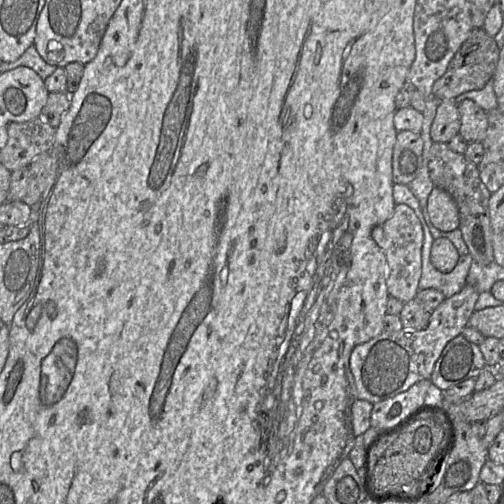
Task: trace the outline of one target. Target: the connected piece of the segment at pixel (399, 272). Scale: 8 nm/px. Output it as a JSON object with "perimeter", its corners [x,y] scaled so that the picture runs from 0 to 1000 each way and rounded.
{"perimeter":[[[784,405],[778,429],[738,456],[738,472],[766,508],[770,524],[768,575],[798,599],[823,593],[837,540],[839,454],[819,415],[806,405]]]}

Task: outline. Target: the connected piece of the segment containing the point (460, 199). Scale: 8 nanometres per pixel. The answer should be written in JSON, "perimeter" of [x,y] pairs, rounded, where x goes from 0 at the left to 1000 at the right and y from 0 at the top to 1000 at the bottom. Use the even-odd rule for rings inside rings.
{"perimeter":[[[859,282],[851,304],[851,349],[861,371],[891,383],[907,403],[913,423],[911,454],[938,518],[966,526],[980,520],[978,460],[970,423],[970,381],[952,353],[948,327],[921,306],[895,298],[889,284]]]}

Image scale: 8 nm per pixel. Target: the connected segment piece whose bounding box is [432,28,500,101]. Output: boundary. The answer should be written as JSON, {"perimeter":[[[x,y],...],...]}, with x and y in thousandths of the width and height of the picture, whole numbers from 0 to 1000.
{"perimeter":[[[942,56],[905,103],[885,143],[859,167],[859,194],[871,200],[899,198],[919,185],[954,179],[976,157],[988,127],[992,95],[982,75],[960,58]]]}

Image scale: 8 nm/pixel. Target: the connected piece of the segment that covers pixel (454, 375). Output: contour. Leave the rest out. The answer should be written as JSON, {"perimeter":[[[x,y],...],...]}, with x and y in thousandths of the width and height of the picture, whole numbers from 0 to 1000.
{"perimeter":[[[917,663],[889,679],[863,720],[853,756],[873,774],[885,774],[933,750],[946,750],[964,730],[962,712],[948,685],[931,679]]]}

